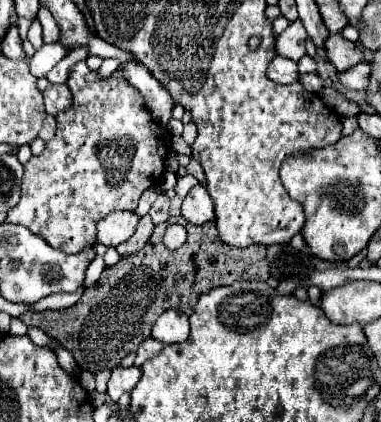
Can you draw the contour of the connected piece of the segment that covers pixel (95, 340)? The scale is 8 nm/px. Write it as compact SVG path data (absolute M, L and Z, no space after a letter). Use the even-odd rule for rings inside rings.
M180 215L156 225L152 237L140 253L122 257L114 267L106 267L100 279L84 291L76 305L60 311L26 311L18 319L28 327L42 329L48 337L56 339L64 349L68 349L82 369L96 373L118 367L128 353L134 353L138 345L150 337L154 321L164 311L176 309L190 315L202 291L234 281L266 281L268 277L270 267L264 245L250 245L244 249L230 247L218 241L214 221L208 221L200 227L190 225ZM174 223L182 225L188 237L180 249L170 251L162 243L162 237L168 225Z

